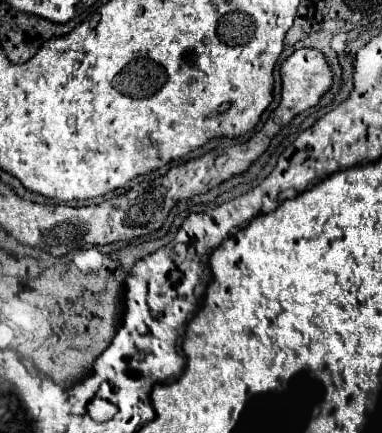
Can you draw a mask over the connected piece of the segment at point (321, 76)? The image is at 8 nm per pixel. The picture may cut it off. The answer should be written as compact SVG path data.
M303 48L303 50L295 50L281 66L281 78L283 78L283 100L281 104L275 108L275 112L271 114L271 118L279 124L285 126L297 114L315 106L323 94L333 86L333 70L331 64L327 60L327 56L317 50L317 48Z

